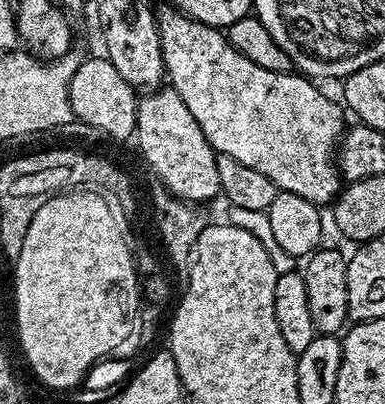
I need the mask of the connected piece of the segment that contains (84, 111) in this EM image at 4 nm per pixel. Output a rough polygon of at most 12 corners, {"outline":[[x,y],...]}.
{"outline":[[104,57],[82,58],[73,118],[134,138],[138,92]]}

